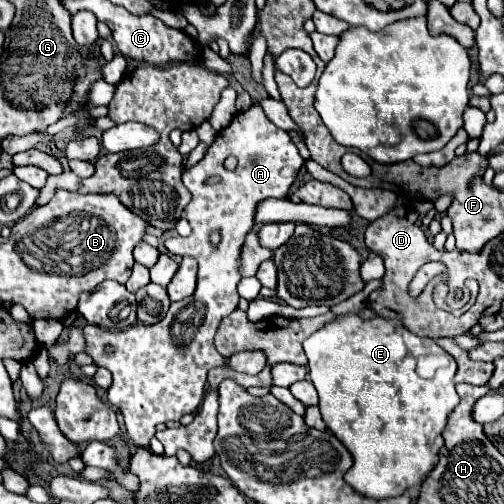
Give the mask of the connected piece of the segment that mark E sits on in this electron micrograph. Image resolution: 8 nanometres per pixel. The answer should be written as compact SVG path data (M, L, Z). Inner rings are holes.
M354 313L342 315L338 321L326 323L322 329L312 333L304 341L304 351L308 355L308 373L320 397L320 411L326 427L350 449L354 459L352 467L346 471L344 481L356 489L362 497L388 499L404 495L406 491L418 491L424 485L428 473L436 467L440 459L440 449L444 447L442 431L448 425L452 407L458 405L458 393L454 389L456 361L434 339L424 339L400 325L398 319L360 319ZM421 356L449 356L448 369L441 371L434 379L422 379L416 373L417 361Z

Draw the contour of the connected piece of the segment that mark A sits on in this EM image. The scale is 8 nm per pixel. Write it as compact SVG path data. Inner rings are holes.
M252 105L248 111L238 113L232 123L222 129L216 137L216 141L206 149L206 155L202 161L198 161L192 169L186 169L182 175L182 183L188 187L192 193L192 201L186 205L184 213L186 219L192 225L192 233L184 237L176 236L174 239L166 239L166 249L172 255L178 257L194 257L198 261L198 283L196 291L188 301L176 301L170 303L168 313L164 315L162 321L156 325L132 325L126 331L106 331L96 325L84 325L84 335L86 335L86 353L94 359L96 365L106 367L112 373L112 385L108 389L108 401L118 407L118 411L124 415L126 431L128 437L134 445L148 447L150 439L156 433L158 423L166 421L180 421L182 415L192 413L200 407L200 401L204 399L204 383L206 383L206 373L212 367L230 367L232 371L246 373L246 375L256 375L266 367L266 355L262 351L242 351L234 354L230 359L226 359L216 351L214 347L214 335L220 325L220 319L230 315L236 305L238 305L238 291L236 285L242 279L238 273L238 257L240 257L240 247L244 243L244 235L252 229L254 225L254 211L258 201L276 197L284 199L290 191L290 185L296 179L296 173L300 171L304 159L298 153L298 147L292 143L290 135L282 129L278 129L262 111L260 105ZM234 155L238 159L238 167L234 171L228 171L224 167L226 157ZM218 231L220 233L220 243L212 245L210 243L210 233ZM104 345L114 345L114 355L104 353Z

